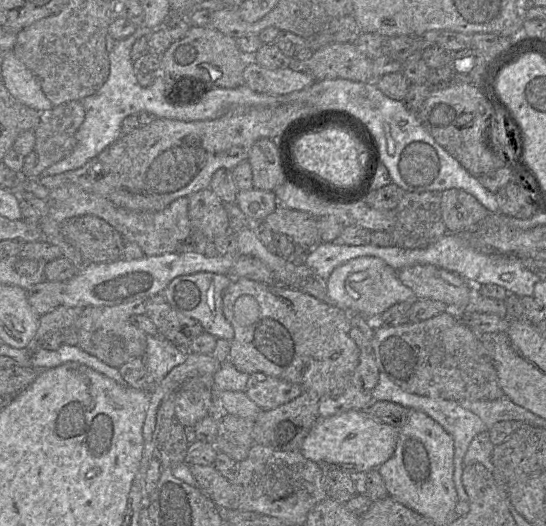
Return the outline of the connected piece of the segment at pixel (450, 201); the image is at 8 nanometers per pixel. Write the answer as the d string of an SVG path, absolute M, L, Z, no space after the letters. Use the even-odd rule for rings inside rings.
M459 188L441 192L441 212L448 232L471 231L491 214L473 195Z

